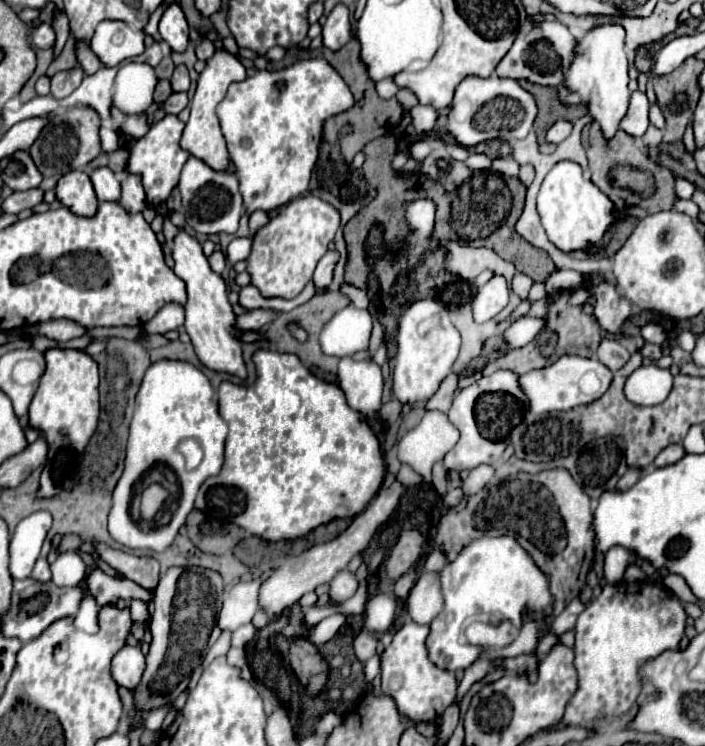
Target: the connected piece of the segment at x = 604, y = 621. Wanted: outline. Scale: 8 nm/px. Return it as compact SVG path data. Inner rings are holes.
M605 584L603 592L581 612L575 626L575 668L579 672L579 688L569 700L561 722L555 728L579 726L601 716L619 716L627 712L643 690L643 680L639 676L639 666L645 660L653 660L665 650L679 648L685 630L685 610L683 602L661 588L661 584Z

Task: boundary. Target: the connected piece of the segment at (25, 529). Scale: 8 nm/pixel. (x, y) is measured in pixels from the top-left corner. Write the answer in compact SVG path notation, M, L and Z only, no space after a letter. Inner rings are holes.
M39 510L17 524L9 542L9 570L13 578L27 578L31 574L51 524L53 518L45 510Z

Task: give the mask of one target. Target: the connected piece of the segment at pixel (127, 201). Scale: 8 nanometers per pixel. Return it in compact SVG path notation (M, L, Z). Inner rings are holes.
M127 174L121 178L121 198L119 204L127 212L141 212L145 204L145 190L141 186L141 178L135 174Z

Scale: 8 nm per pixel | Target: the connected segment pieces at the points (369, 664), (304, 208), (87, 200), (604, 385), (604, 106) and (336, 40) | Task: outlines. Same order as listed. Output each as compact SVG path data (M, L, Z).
M377 654L365 662L363 670L365 670L365 678L367 678L369 682L379 674L379 670L381 670L379 666L381 666L381 660L379 660L379 656L377 656Z
M311 194L295 198L265 226L251 234L253 246L247 258L247 272L251 276L251 284L265 298L295 298L311 280L317 262L325 256L339 226L341 214L329 202Z
M71 170L63 174L55 186L57 200L67 206L73 214L93 216L97 212L97 198L91 180L85 172Z
M565 354L551 366L543 370L529 370L527 374L519 376L519 386L527 394L529 400L529 410L535 414L545 414L545 412L555 412L555 410L571 410L581 404L591 404L597 398L601 398L607 388L611 386L613 374L607 366L603 366L595 356L593 358L583 358L575 354Z
M601 24L585 32L585 36L575 42L575 58L565 74L565 86L589 106L589 114L603 128L605 138L615 136L619 122L629 106L629 60L625 54L625 30L619 24Z
M337 4L323 24L323 44L329 50L339 50L351 40L349 10L345 4Z

